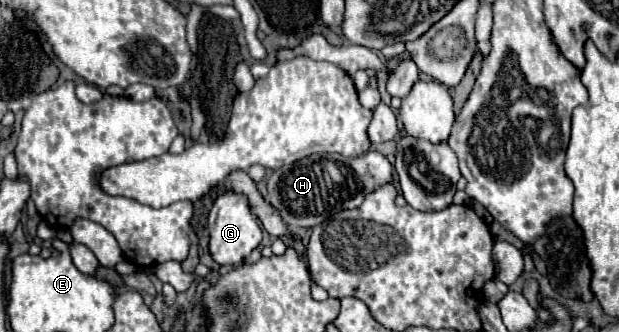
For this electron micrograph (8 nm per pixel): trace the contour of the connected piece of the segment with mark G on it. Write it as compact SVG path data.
M227 189L227 193L223 193L221 197L217 197L217 201L213 203L211 211L209 211L209 249L211 249L211 257L219 263L219 265L229 265L229 263L241 263L245 257L249 257L249 253L261 243L263 239L263 231L257 223L257 217L251 211L251 205L247 201L245 195L235 193L233 189Z

